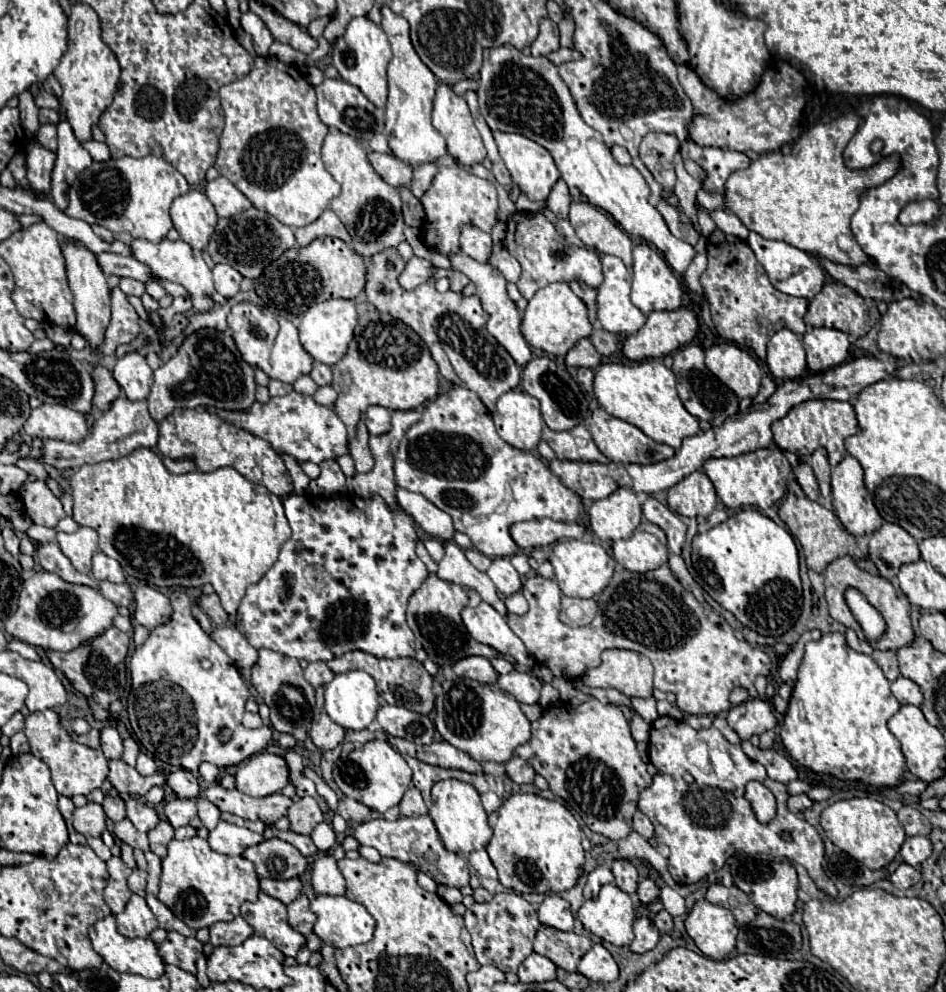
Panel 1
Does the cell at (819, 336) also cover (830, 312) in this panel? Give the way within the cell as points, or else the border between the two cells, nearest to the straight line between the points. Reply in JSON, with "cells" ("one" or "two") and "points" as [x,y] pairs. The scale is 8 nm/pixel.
{"cells":"two","points":[[807,327],[828,327],[829,329],[838,329],[839,331],[843,331],[843,333],[846,333],[848,336],[850,336],[852,340]]}

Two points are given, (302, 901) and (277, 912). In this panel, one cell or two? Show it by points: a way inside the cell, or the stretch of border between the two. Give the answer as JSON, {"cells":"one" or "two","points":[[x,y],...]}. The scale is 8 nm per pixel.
{"cells":"two","points":[[287,906],[289,925],[295,931],[298,931],[299,933],[301,933],[301,935],[304,935],[306,938]]}

